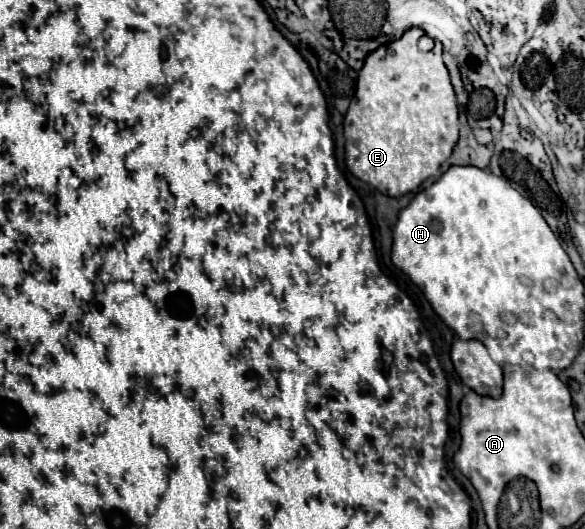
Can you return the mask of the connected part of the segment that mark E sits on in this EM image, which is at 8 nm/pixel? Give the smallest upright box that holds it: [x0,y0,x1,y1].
[344,27,458,197]

